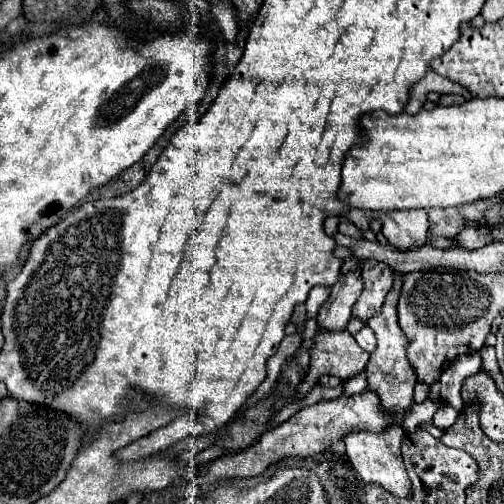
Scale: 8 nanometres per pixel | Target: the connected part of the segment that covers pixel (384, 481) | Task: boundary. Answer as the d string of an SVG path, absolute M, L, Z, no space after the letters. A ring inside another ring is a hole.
M395 424L387 426L383 432L367 432L367 430L351 432L343 438L347 448L345 450L347 460L363 482L377 482L395 496L407 496L411 482L407 478L401 458L401 438L403 438L403 428Z

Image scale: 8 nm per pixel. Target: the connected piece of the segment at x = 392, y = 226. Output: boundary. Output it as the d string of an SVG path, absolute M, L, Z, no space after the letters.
M391 210L379 214L383 236L397 250L413 250L427 244L429 220L425 210Z

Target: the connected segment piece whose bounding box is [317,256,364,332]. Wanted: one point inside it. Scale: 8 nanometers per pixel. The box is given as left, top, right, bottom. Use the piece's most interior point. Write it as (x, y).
(335, 313)

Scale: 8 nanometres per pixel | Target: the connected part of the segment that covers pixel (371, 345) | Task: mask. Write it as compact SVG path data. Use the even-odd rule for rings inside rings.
M363 326L357 334L355 334L357 344L365 350L365 352L373 352L375 350L375 332L369 326Z

